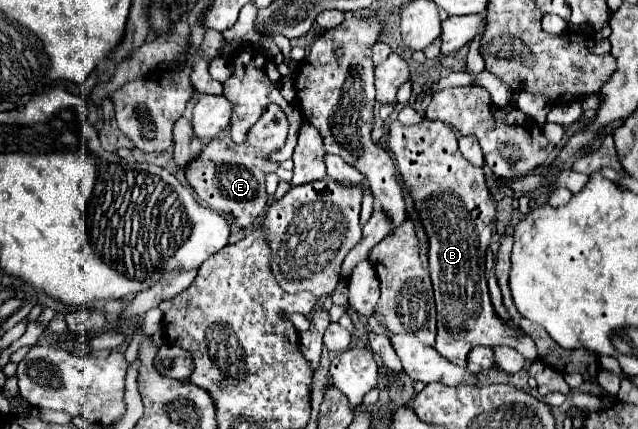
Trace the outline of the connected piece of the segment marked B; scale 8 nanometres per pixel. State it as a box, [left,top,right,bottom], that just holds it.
[384,121,538,367]

